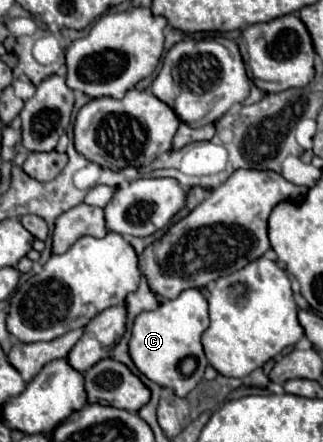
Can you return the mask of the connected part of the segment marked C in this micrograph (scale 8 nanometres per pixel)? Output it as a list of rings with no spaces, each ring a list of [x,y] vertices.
[[[187,289],[179,297],[161,301],[155,311],[137,315],[131,331],[129,353],[141,373],[161,387],[171,387],[179,397],[185,397],[201,379],[207,367],[207,357],[201,345],[201,333],[209,327],[207,299],[201,289]]]

